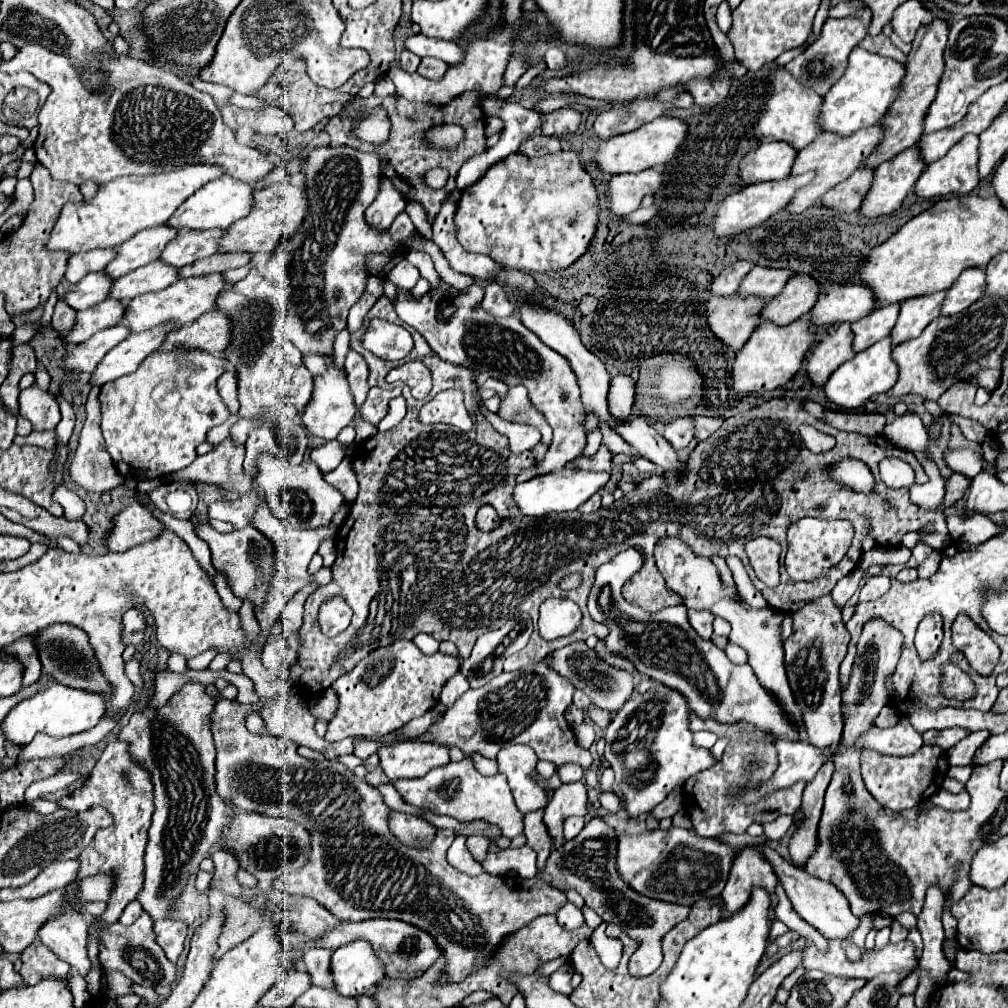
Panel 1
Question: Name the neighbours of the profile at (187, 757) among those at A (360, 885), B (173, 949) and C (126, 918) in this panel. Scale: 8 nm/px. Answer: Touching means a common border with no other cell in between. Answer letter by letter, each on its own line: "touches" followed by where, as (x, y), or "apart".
A: touches (214, 760)
B: touches (161, 918)
C: touches (140, 905)

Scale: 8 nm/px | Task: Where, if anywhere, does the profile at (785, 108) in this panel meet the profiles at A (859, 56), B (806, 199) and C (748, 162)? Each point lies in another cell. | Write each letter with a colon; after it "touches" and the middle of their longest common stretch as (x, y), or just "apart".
A: touches (818, 114)
B: touches (810, 142)
C: touches (780, 141)

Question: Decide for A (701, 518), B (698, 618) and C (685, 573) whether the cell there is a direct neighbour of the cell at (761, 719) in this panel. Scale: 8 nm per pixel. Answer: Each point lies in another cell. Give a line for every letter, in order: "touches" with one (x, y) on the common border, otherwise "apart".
A: touches (621, 591)
B: touches (693, 628)
C: touches (774, 698)

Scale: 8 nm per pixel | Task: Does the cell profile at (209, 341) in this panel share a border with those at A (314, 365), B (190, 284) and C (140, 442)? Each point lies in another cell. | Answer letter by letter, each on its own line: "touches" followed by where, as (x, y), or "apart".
A: apart
B: touches (186, 324)
C: touches (191, 349)

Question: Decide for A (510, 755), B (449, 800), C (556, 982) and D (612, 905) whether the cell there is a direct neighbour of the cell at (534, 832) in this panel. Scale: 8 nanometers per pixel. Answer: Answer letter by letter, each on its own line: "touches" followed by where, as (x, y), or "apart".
A: touches (534, 810)
B: touches (523, 823)
C: apart
D: touches (546, 861)

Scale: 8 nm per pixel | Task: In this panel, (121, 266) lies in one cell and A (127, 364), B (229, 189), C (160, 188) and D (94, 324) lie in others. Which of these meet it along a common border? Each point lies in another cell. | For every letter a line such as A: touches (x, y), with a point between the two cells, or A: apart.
A: apart
B: touches (173, 227)
C: touches (137, 233)
D: apart

